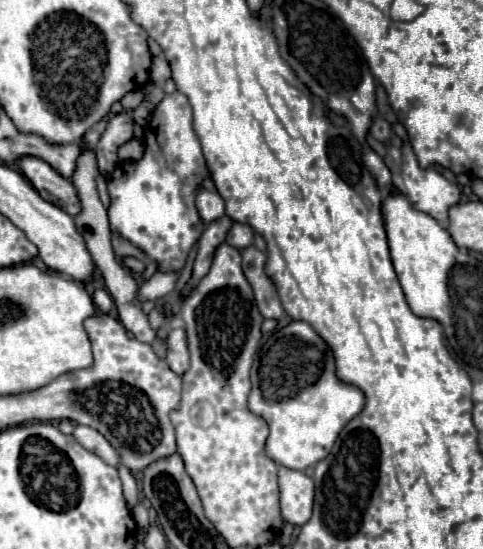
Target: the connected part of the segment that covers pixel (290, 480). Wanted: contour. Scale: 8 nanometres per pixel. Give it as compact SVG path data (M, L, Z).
M280 466L280 512L282 520L292 526L302 526L312 516L314 506L314 480L304 472Z

